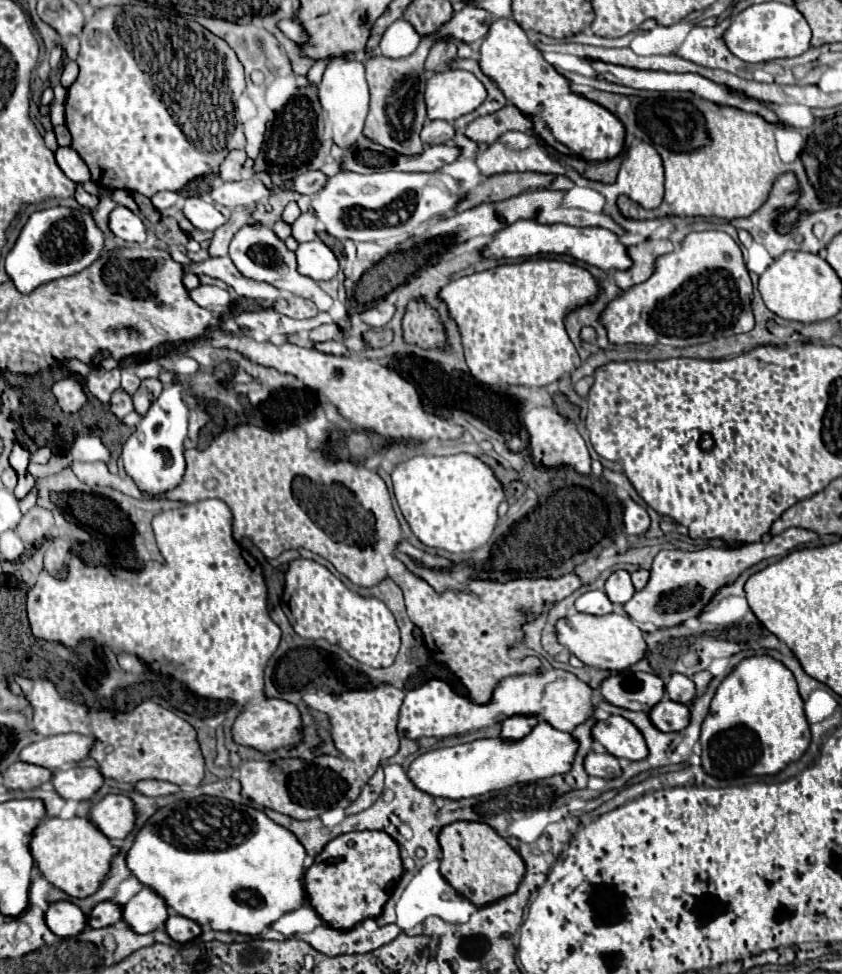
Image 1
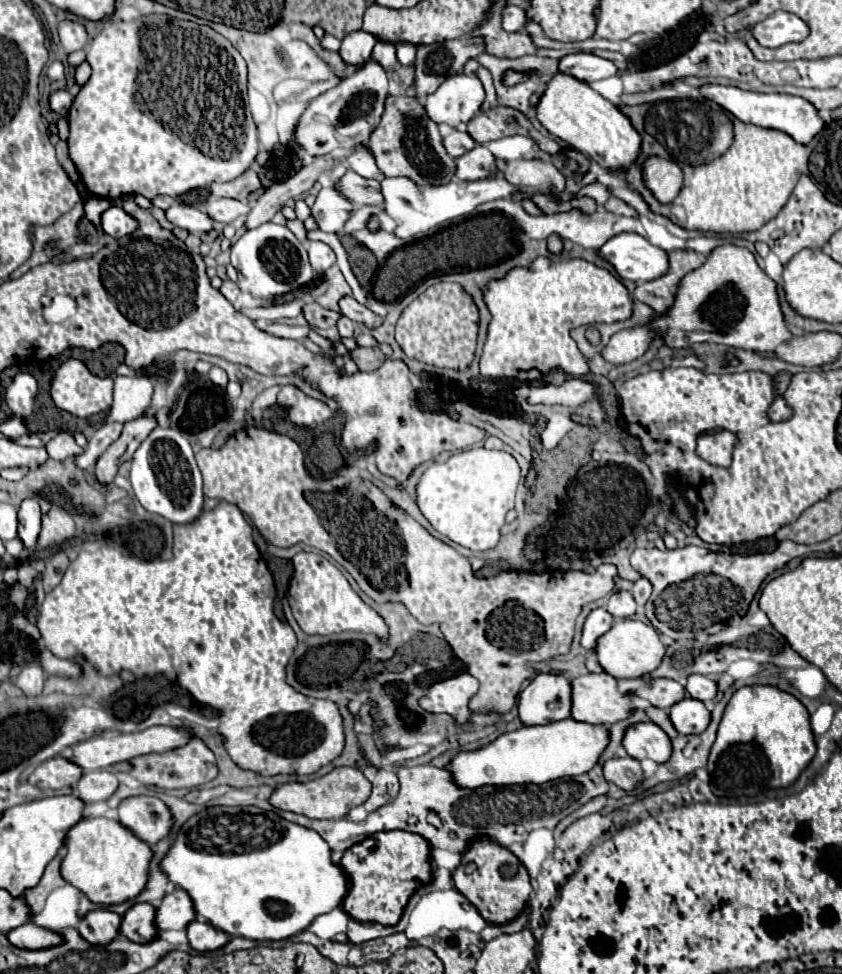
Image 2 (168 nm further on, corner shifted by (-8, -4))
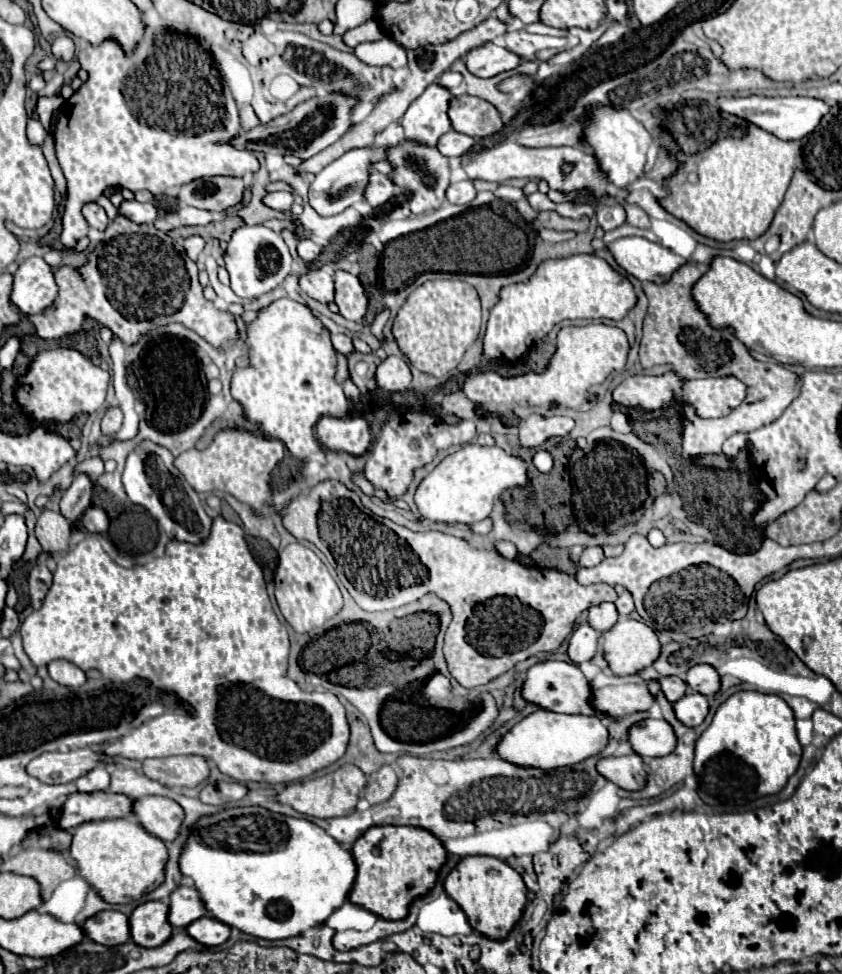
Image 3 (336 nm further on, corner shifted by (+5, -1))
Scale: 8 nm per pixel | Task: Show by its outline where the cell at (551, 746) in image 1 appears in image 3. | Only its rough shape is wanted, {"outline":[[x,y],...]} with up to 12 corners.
{"outline":[[548,709],[524,717],[498,755],[558,769],[602,753],[598,717]]}

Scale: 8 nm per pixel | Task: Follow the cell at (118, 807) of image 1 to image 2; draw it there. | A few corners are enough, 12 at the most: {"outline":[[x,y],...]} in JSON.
{"outline":[[155,796],[125,798],[117,818],[147,844],[165,838],[169,808]]}

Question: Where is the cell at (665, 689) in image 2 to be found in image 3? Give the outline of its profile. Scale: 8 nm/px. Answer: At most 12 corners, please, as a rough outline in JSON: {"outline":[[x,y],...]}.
{"outline":[[662,677],[660,687],[676,703],[688,689],[680,677]]}

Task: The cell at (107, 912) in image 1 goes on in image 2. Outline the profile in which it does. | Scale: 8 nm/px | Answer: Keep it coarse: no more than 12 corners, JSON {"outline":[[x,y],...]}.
{"outline":[[133,904],[121,916],[119,934],[133,942],[157,936],[153,906]]}

